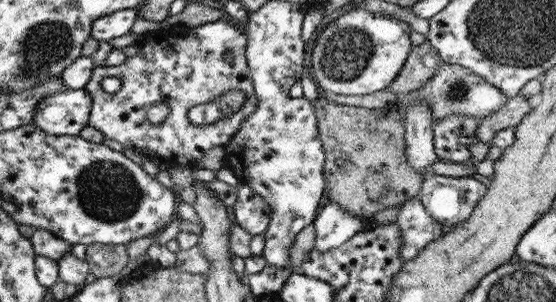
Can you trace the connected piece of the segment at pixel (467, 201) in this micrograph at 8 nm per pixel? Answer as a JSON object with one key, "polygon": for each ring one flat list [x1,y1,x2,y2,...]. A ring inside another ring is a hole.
{"polygon":[[430,173,422,184,420,201,438,224,456,226,470,218,486,189,486,180,478,176,450,177]]}

